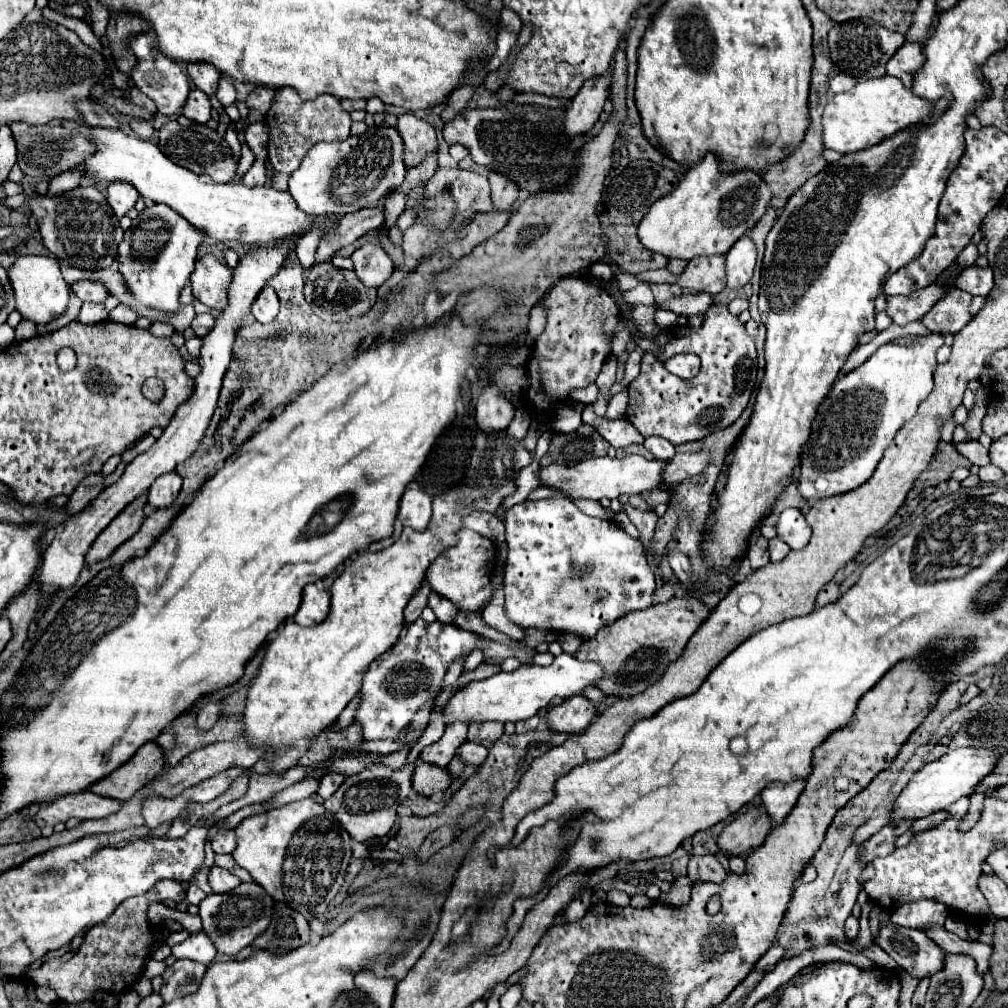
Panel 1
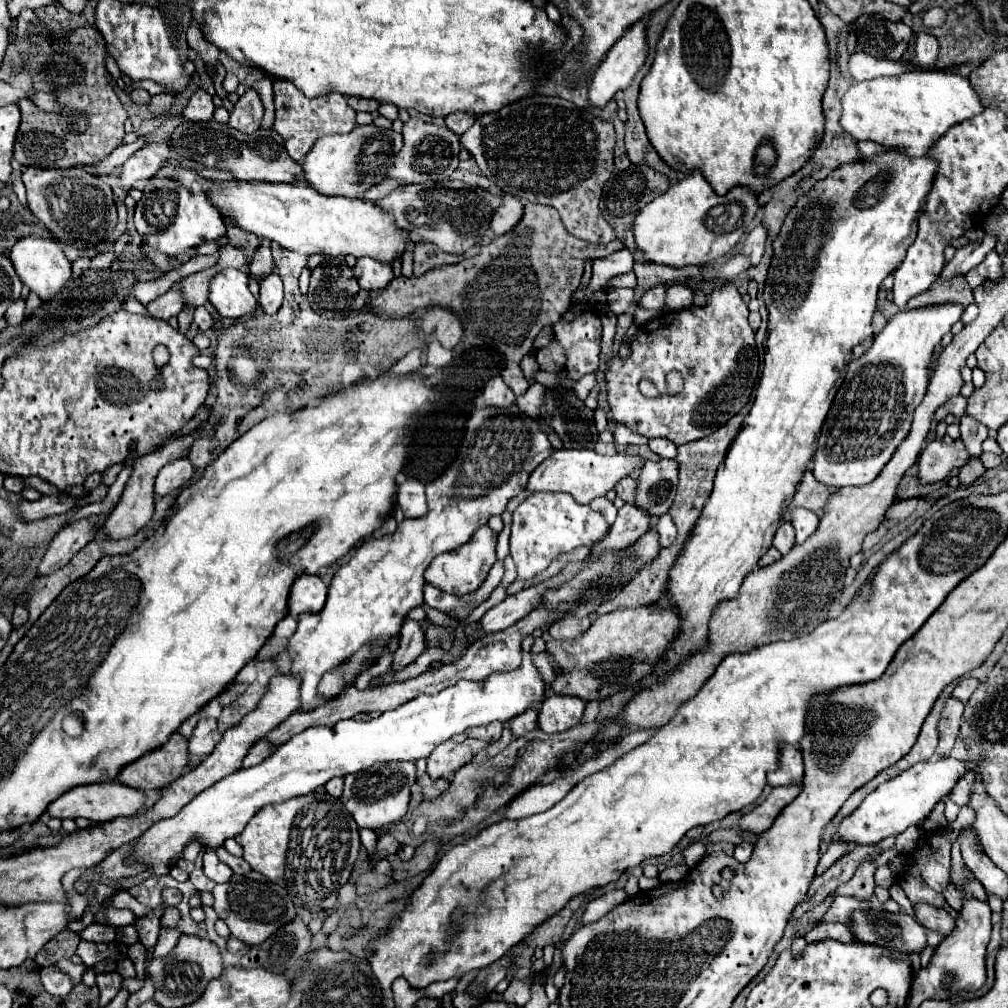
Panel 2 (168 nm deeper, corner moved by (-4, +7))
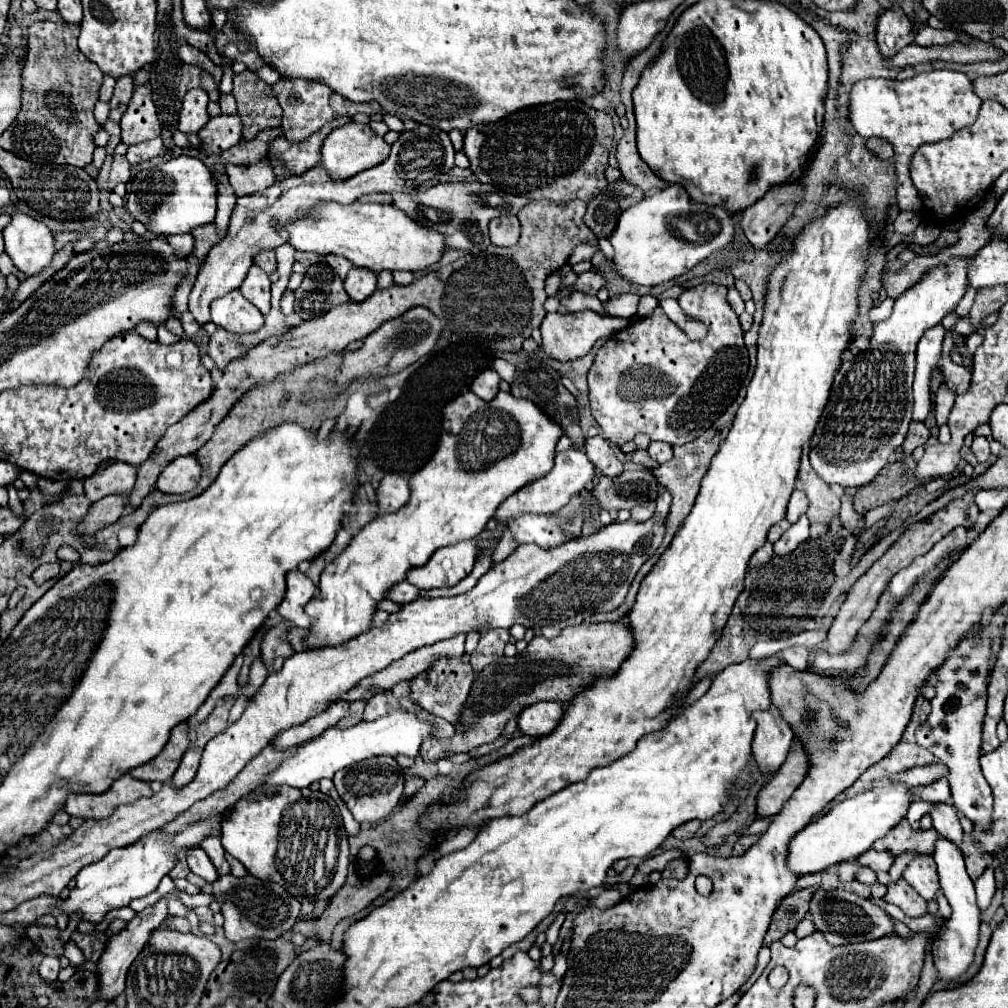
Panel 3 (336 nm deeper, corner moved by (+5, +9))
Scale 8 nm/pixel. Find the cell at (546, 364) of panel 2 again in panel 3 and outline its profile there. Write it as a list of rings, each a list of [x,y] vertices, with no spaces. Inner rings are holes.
[[[576,311],[576,313],[546,313],[542,325],[540,325],[540,333],[542,333],[542,349],[548,357],[556,359],[556,361],[572,361],[578,357],[584,357],[592,345],[596,343],[596,339],[600,337],[610,337],[616,331],[624,329],[628,325],[626,319],[618,319],[618,317],[602,317],[594,311]]]

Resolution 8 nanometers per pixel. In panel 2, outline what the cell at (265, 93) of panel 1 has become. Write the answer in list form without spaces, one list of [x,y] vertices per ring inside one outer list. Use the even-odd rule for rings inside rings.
[[[249,89],[235,103],[235,109],[231,111],[227,125],[237,129],[237,131],[251,133],[251,131],[257,131],[261,127],[261,119],[263,119],[263,103],[261,103],[259,95],[253,89]]]

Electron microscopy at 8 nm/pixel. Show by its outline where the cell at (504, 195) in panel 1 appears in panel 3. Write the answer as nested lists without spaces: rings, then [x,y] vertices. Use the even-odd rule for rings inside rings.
[[[516,215],[496,217],[490,221],[490,241],[500,247],[510,247],[520,237],[520,223]]]

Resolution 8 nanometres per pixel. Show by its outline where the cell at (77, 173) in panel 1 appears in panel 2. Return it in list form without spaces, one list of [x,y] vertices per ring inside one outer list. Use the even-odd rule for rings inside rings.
[[[139,137],[135,143],[129,143],[129,145],[119,145],[109,157],[105,157],[103,161],[99,161],[99,163],[93,165],[93,167],[99,171],[99,175],[107,175],[107,173],[111,173],[113,169],[121,167],[121,165],[129,159],[129,155],[133,155],[135,151],[139,151],[143,145],[145,145],[145,137]]]

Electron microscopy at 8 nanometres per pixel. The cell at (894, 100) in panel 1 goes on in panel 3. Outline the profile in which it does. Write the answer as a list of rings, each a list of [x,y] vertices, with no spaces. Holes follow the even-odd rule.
[[[928,71],[910,79],[862,79],[852,85],[848,101],[848,119],[864,139],[884,139],[894,147],[896,165],[896,201],[900,211],[920,211],[922,201],[910,181],[908,165],[914,151],[924,143],[936,143],[954,131],[970,125],[978,117],[982,99],[972,91],[972,81],[960,71]]]

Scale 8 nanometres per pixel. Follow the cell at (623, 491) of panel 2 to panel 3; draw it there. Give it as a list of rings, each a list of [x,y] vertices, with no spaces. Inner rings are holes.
[[[600,435],[588,437],[584,451],[586,451],[588,459],[594,463],[594,467],[598,471],[602,471],[602,475],[618,477],[622,473],[622,463],[614,455],[614,451],[610,449],[610,445],[608,445],[608,441],[604,437],[600,437]]]

